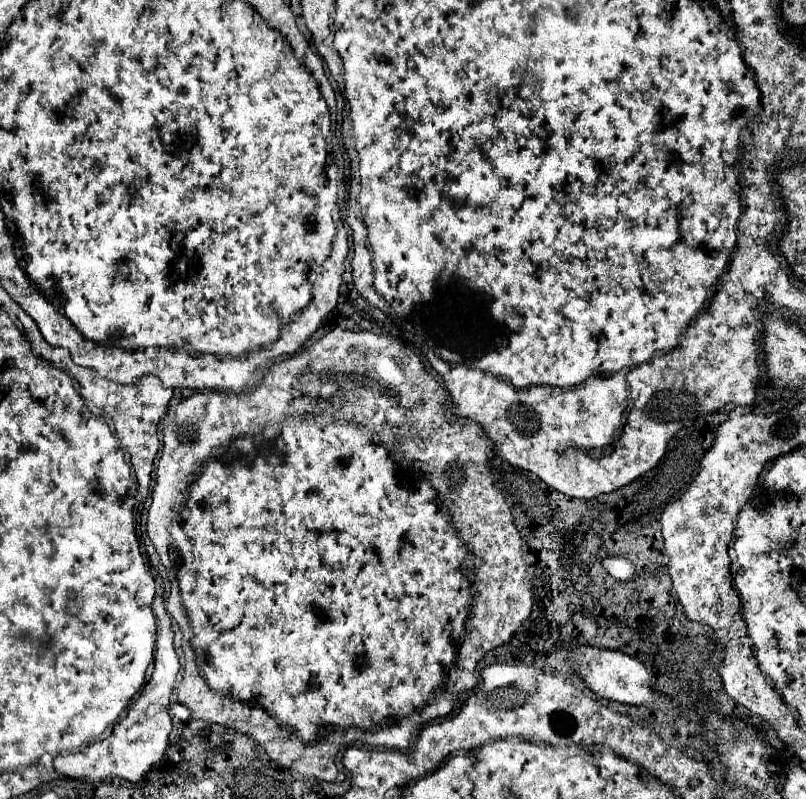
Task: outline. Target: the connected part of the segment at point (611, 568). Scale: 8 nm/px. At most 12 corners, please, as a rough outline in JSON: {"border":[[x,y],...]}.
{"border":[[623,556],[605,558],[603,568],[621,582],[635,576],[635,566]]}

